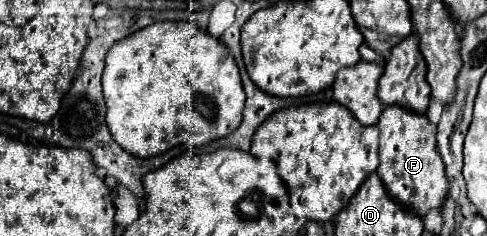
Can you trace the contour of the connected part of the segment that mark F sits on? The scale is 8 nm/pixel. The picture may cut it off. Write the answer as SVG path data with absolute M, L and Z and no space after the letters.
M387 106L377 122L377 128L381 162L377 174L389 196L403 204L405 210L411 210L421 218L429 210L441 208L449 194L449 182L445 176L445 162L437 152L437 128L427 120L425 114L415 114L401 106Z

